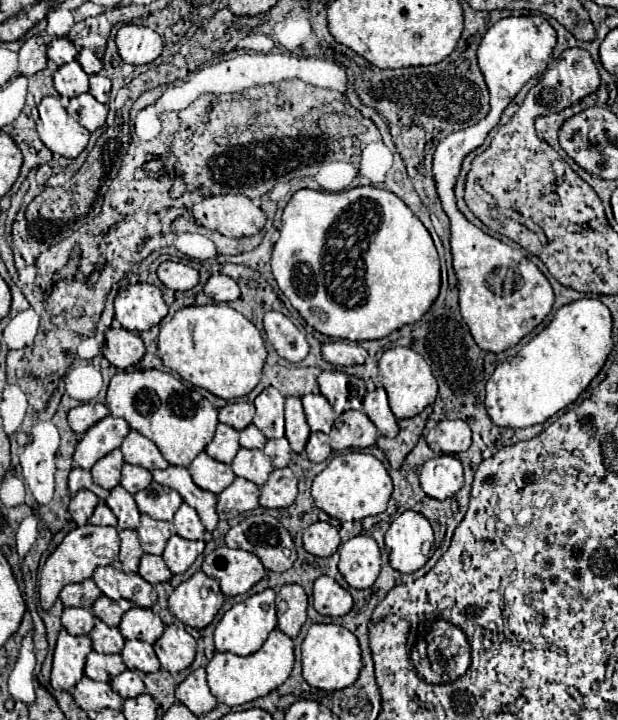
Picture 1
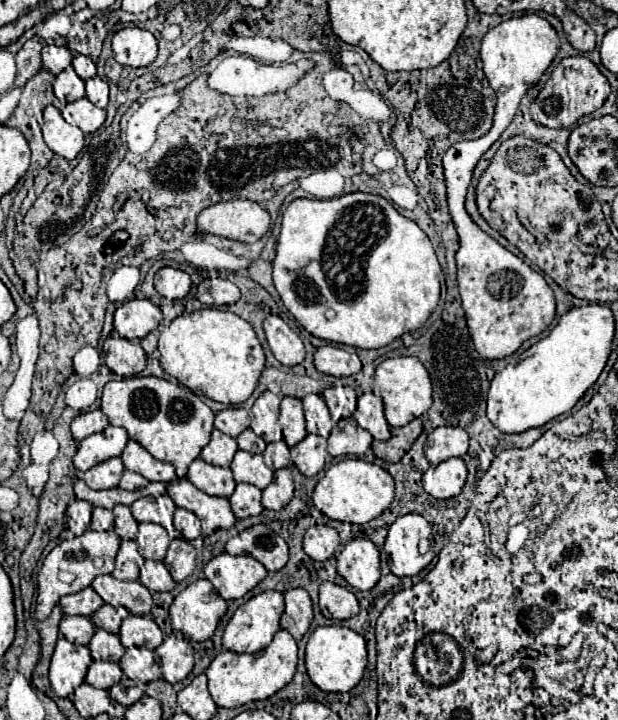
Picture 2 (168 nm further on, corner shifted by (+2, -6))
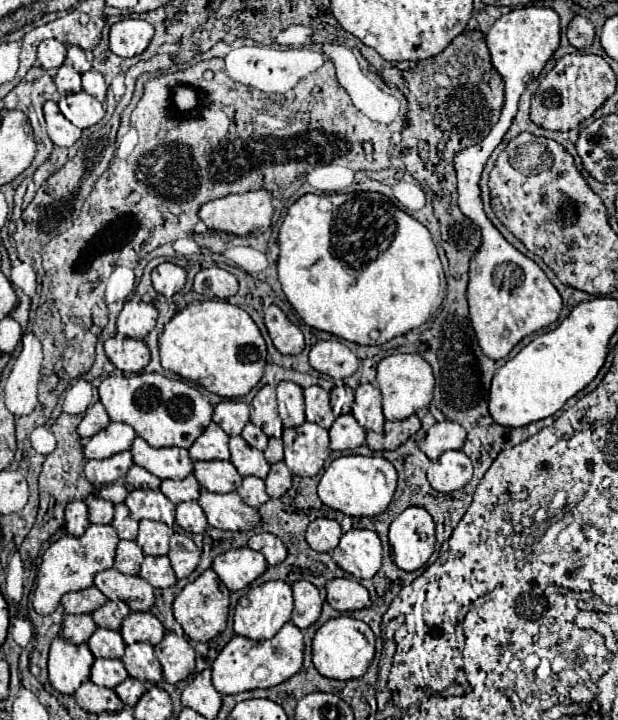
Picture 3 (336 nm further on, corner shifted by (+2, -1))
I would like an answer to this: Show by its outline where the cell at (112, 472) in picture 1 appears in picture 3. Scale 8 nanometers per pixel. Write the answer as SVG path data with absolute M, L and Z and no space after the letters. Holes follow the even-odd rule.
M122 451L122 453L108 457L108 459L100 459L100 461L90 459L84 467L84 473L92 485L110 485L110 483L124 479L132 465L134 465L132 453Z

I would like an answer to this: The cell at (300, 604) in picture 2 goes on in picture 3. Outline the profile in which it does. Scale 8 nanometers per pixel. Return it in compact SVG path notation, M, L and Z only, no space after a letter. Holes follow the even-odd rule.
M298 581L292 585L292 589L294 589L294 611L290 621L304 631L318 621L322 613L322 599L318 589L310 581Z

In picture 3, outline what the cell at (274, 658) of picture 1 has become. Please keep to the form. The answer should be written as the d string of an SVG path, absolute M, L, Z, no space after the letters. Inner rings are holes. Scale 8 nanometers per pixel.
M286 623L272 639L252 641L240 635L234 635L232 641L218 653L212 663L212 683L222 695L242 693L250 689L274 687L302 669L304 659L304 635L294 623Z

